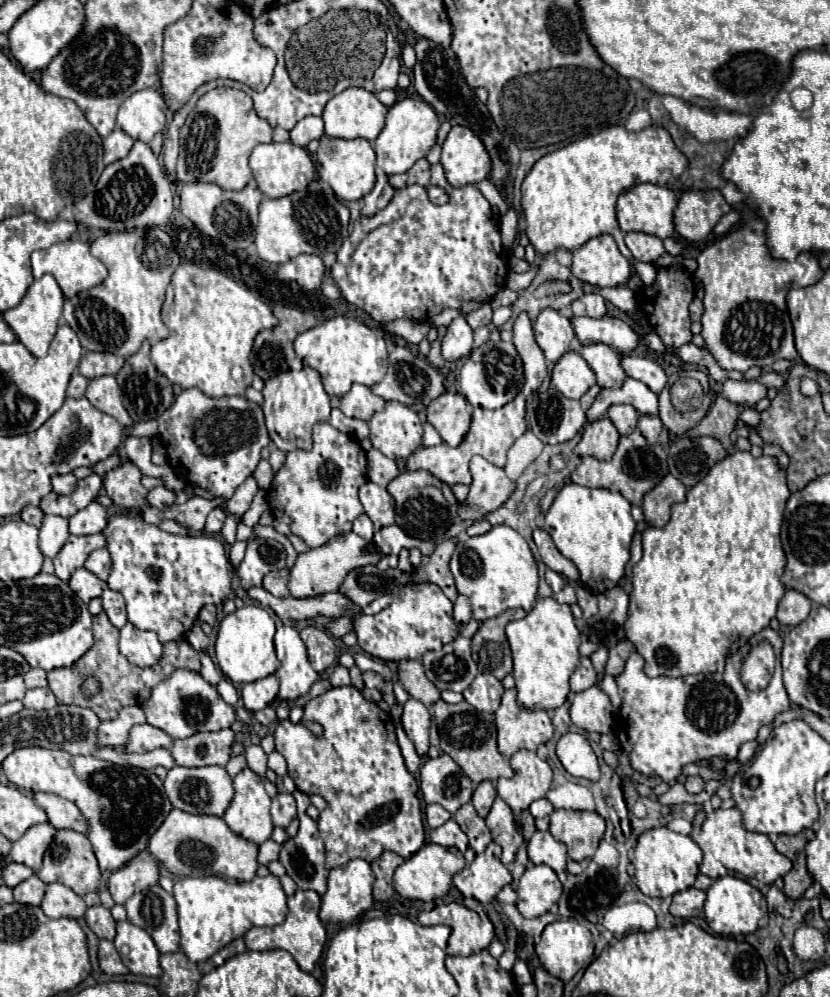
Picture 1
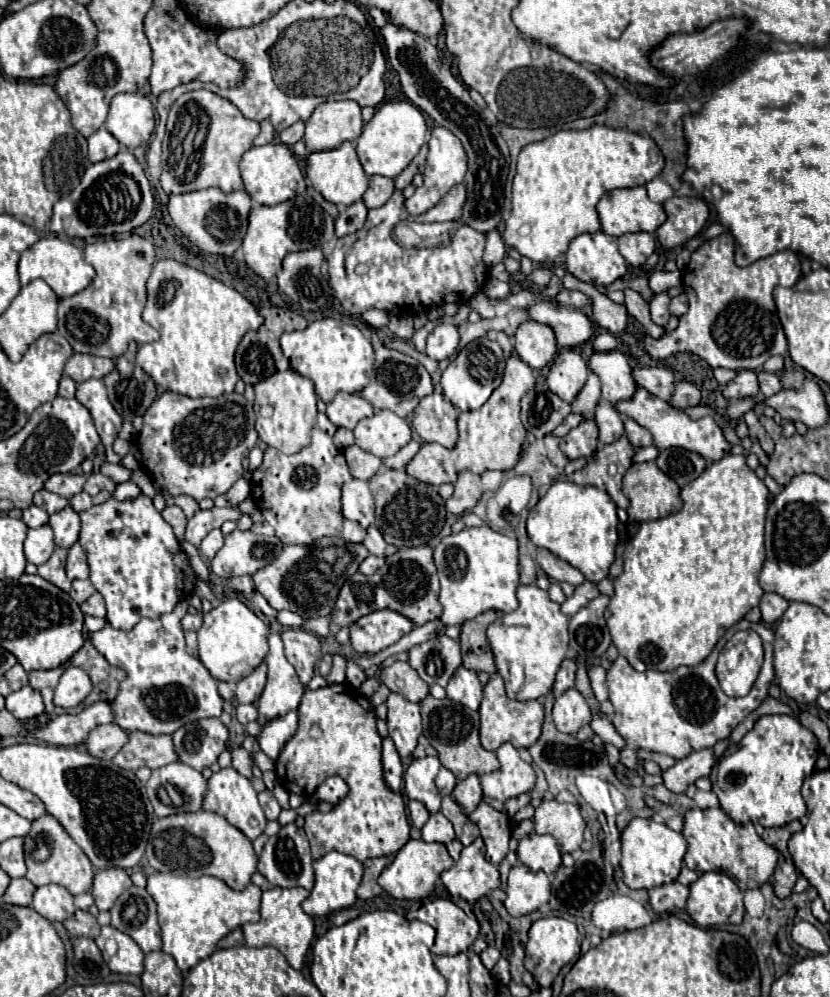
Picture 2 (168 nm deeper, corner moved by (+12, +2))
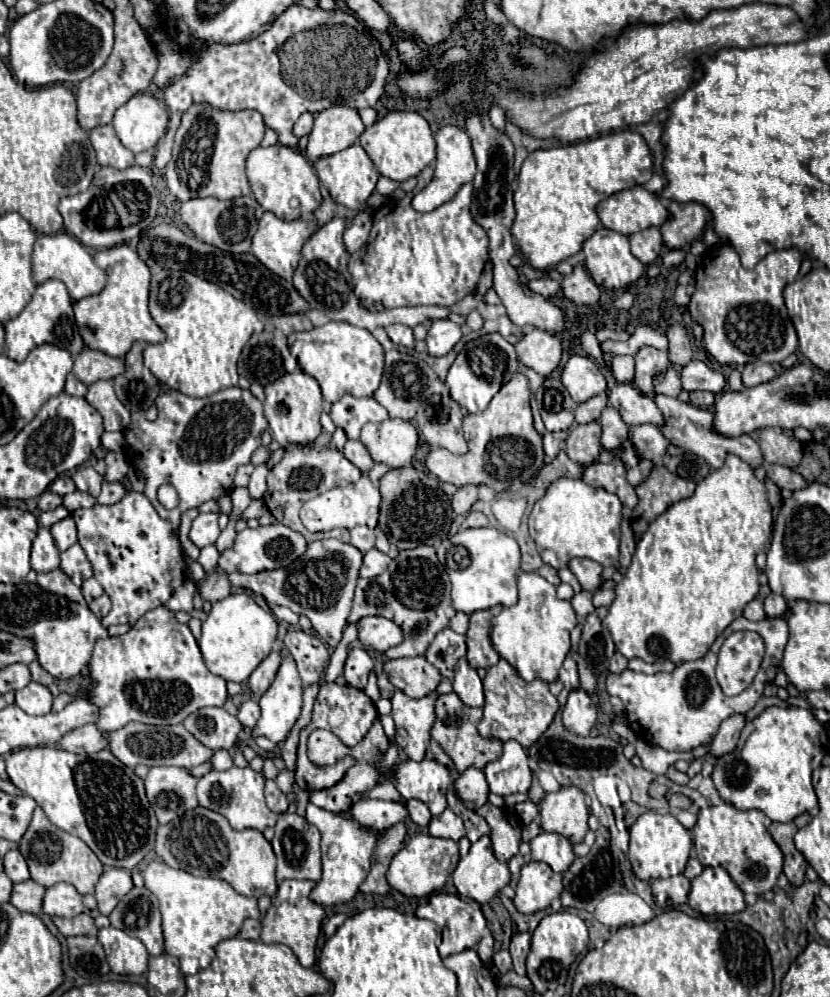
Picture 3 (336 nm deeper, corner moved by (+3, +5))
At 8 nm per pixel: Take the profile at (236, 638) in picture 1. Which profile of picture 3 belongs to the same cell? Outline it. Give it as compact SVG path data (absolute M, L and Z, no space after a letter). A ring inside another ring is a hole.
M231 593L227 599L213 603L199 639L199 649L209 665L209 671L227 679L243 683L253 669L271 653L277 637L277 619L263 611L247 593Z

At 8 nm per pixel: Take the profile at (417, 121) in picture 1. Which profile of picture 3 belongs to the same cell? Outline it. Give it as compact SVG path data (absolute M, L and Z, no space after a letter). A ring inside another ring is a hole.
M389 111L383 119L367 127L359 139L377 171L393 181L417 177L435 159L435 139L429 123L417 111Z

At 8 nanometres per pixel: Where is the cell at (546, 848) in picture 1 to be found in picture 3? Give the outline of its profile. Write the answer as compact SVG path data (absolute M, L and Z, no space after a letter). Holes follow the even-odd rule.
M539 833L535 839L529 841L531 845L531 859L547 863L553 871L563 873L575 859L573 845L559 833Z

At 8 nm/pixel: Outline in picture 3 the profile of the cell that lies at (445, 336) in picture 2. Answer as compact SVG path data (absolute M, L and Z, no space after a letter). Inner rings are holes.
M435 319L429 327L427 333L427 351L433 357L443 357L447 355L463 337L463 329L461 325L457 325L455 321L449 319Z

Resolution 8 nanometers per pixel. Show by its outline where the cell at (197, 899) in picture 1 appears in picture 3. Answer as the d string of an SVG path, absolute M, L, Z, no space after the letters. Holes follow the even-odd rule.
M151 861L143 871L145 887L157 895L163 915L165 951L179 957L181 971L185 975L207 969L215 957L215 947L239 933L245 919L259 919L259 907L255 897L239 895L225 879L219 877L195 877L187 871L173 869L163 861Z

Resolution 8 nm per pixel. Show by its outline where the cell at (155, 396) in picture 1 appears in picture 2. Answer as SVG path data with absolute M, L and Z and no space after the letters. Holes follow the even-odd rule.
M130 342L128 352L116 358L116 368L104 376L108 398L124 420L142 416L156 398L152 378L136 366L136 342Z

